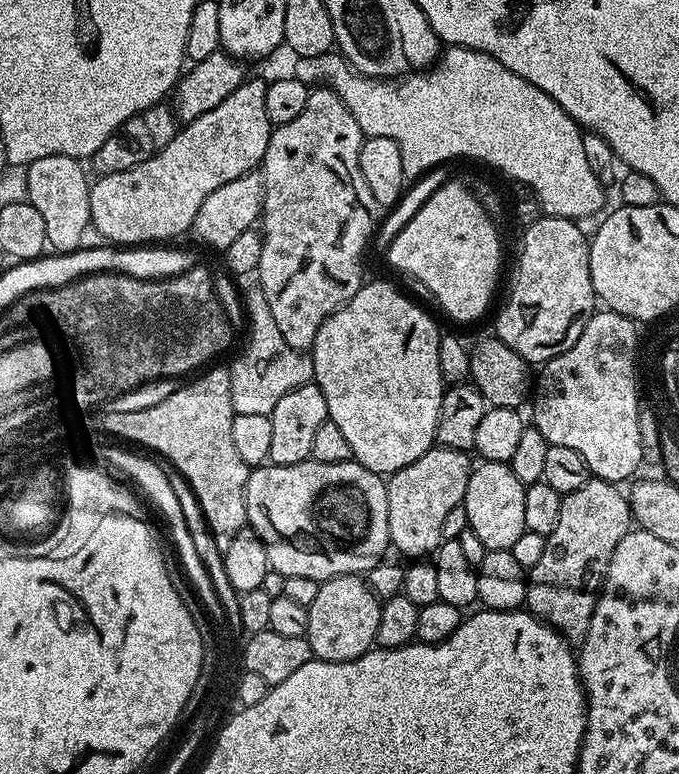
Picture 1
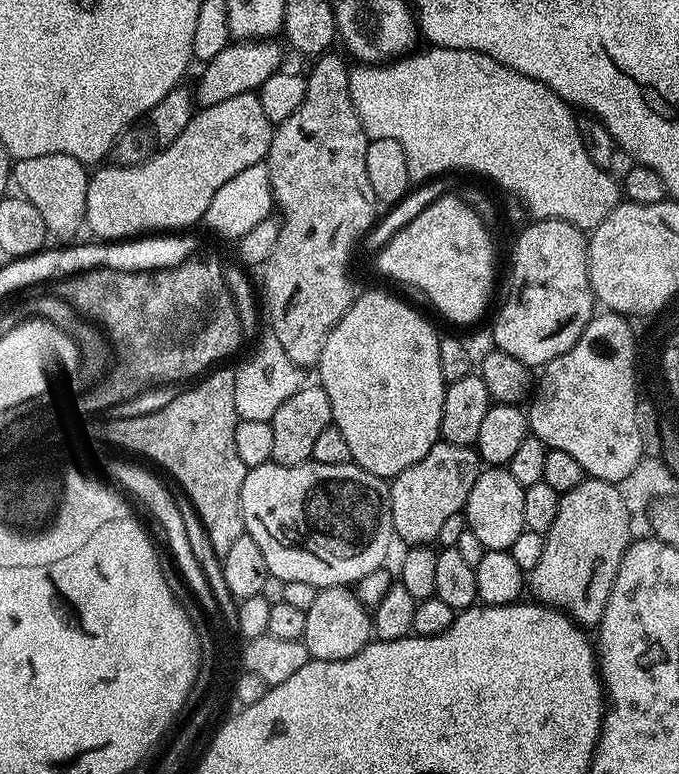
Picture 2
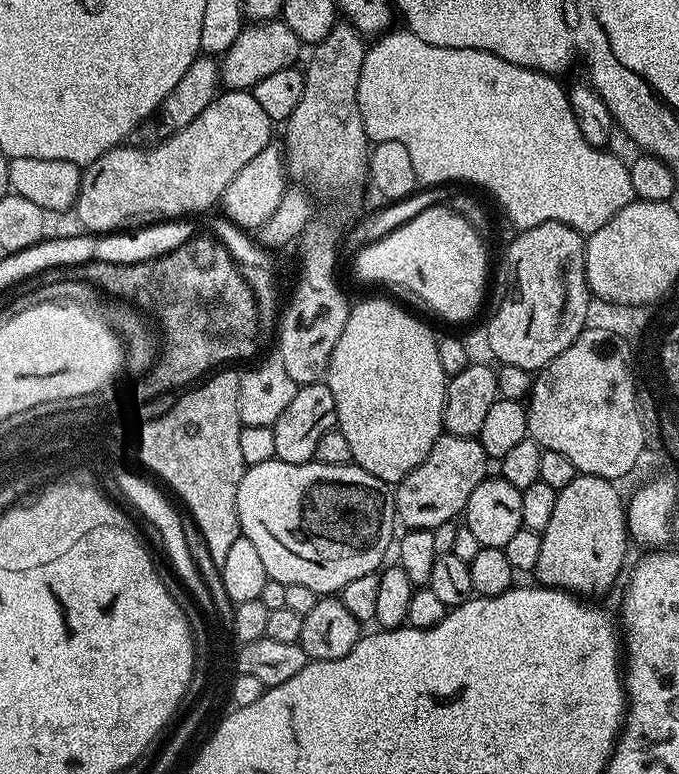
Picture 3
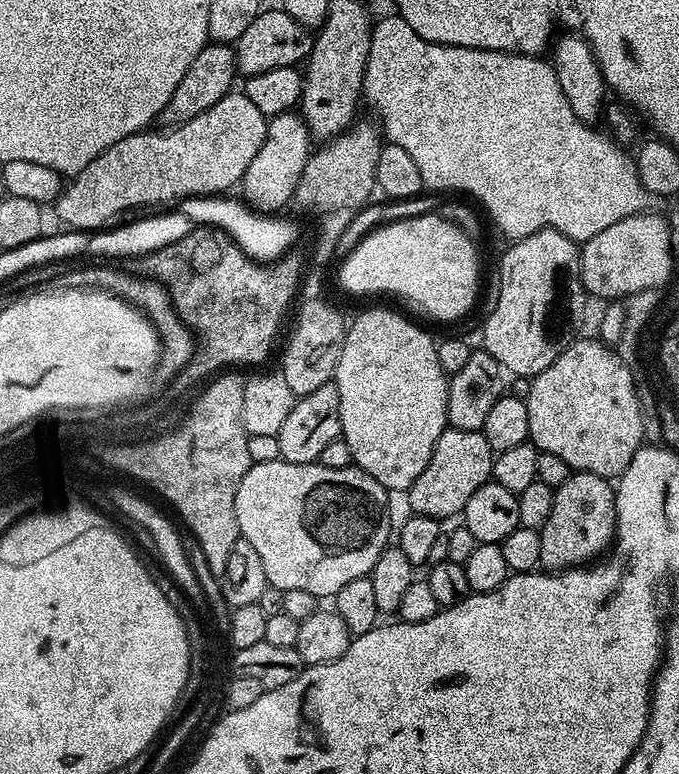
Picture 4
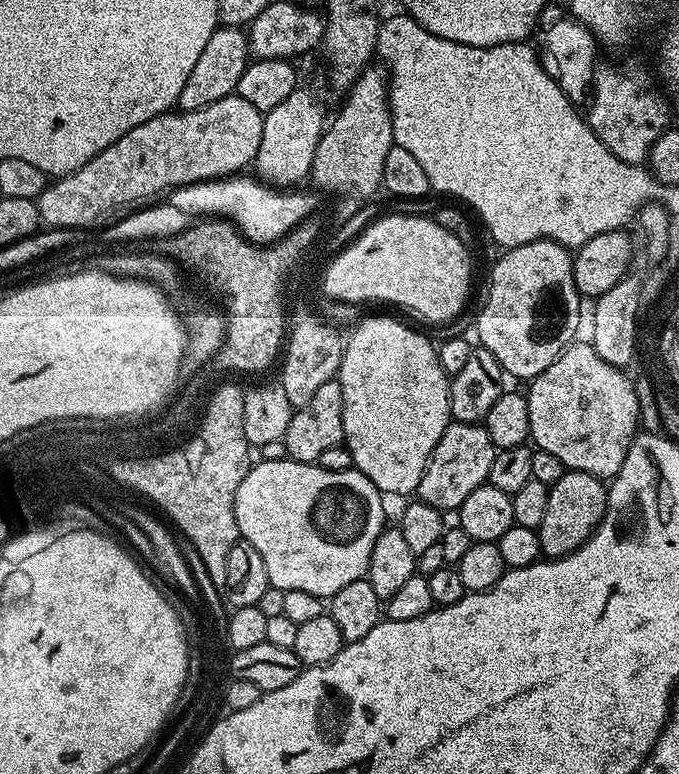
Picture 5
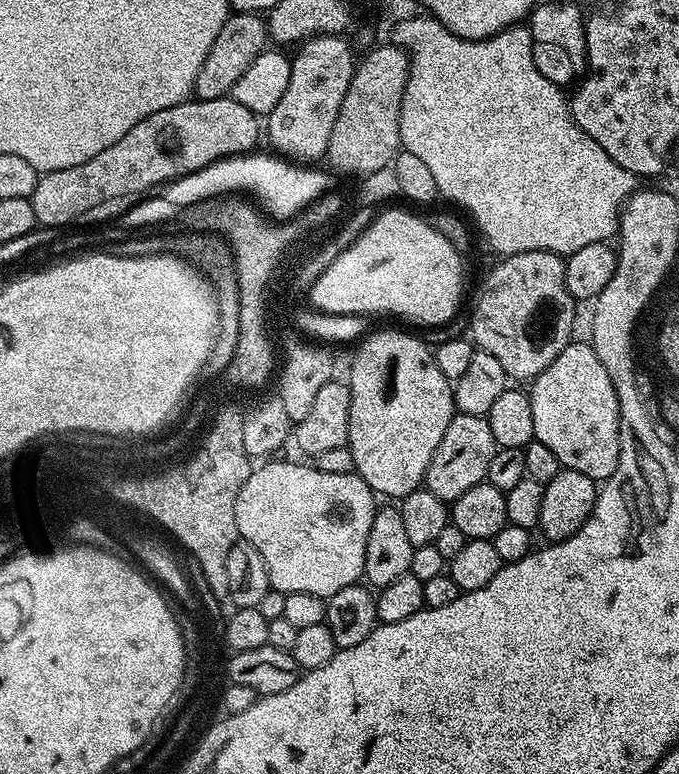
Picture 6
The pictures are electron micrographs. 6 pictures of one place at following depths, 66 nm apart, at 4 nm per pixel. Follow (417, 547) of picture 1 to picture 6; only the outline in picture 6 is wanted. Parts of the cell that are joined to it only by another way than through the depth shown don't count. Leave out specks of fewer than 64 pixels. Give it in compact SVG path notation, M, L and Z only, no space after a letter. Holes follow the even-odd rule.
M456 412L450 426L446 426L446 434L442 434L442 442L438 442L438 450L434 450L434 458L430 458L424 484L445 502L462 498L462 494L466 494L470 486L485 483L490 470L490 458L494 458L496 450L494 434L490 431L487 416Z

